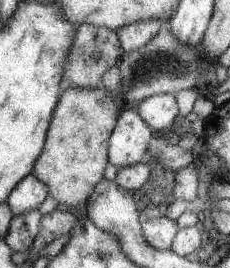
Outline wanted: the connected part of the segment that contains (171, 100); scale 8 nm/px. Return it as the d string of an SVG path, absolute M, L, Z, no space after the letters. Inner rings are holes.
M157 93L145 99L137 110L154 131L170 130L175 119L179 117L179 103L177 97L171 93Z

